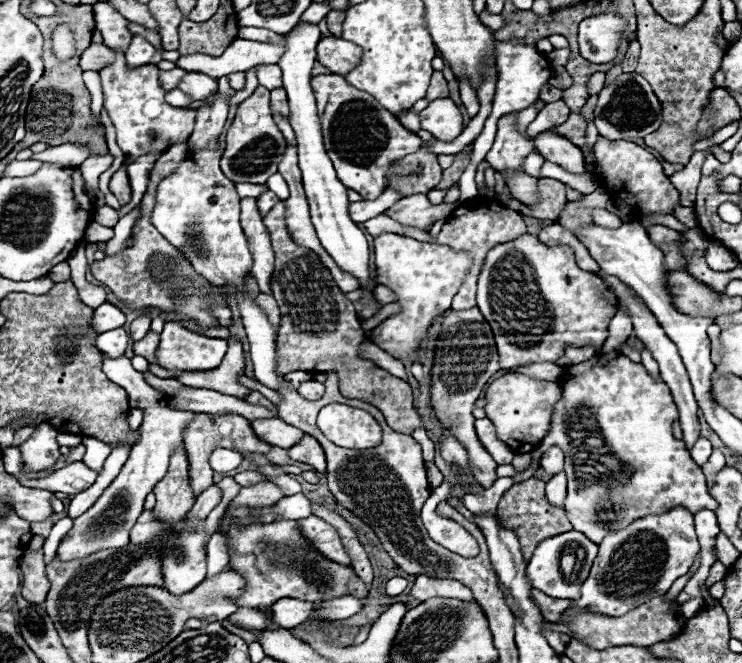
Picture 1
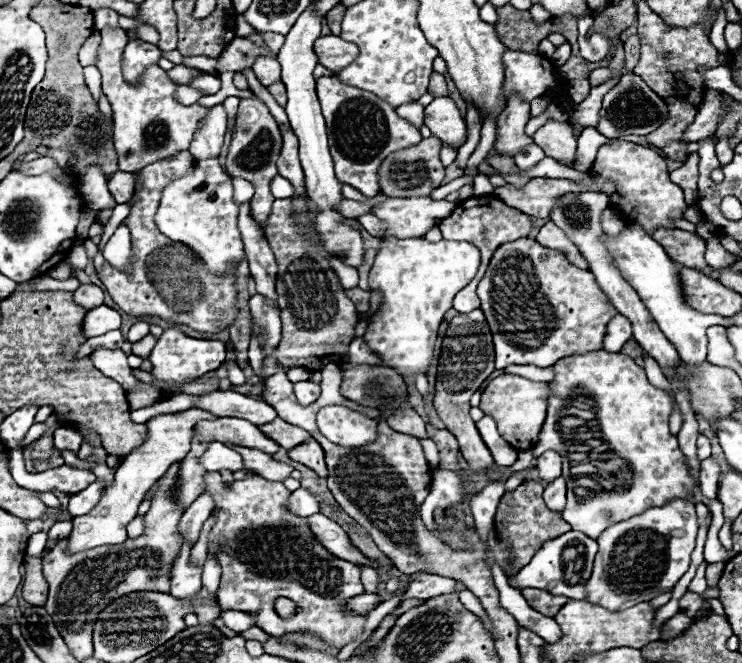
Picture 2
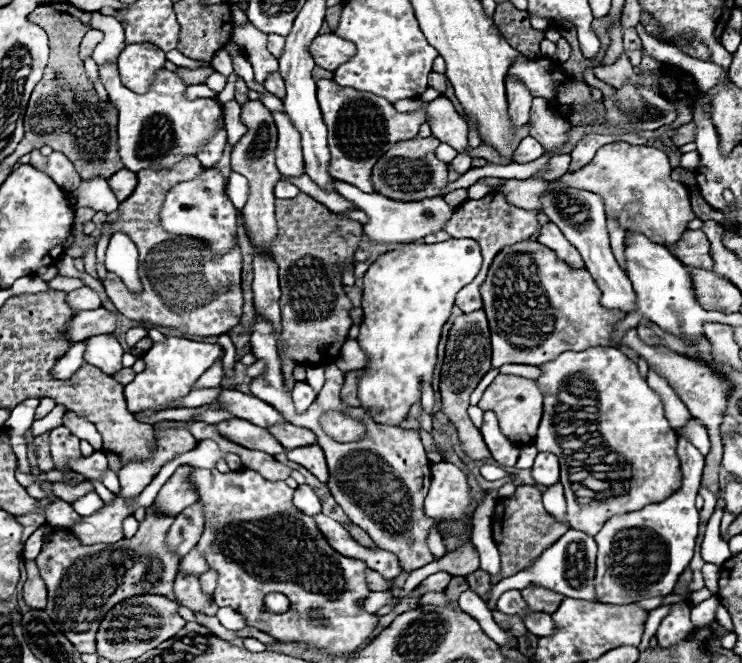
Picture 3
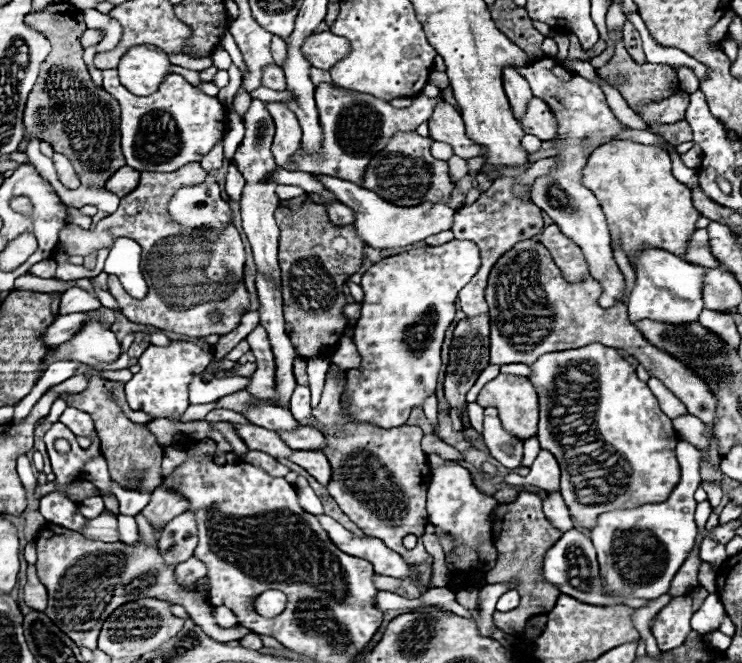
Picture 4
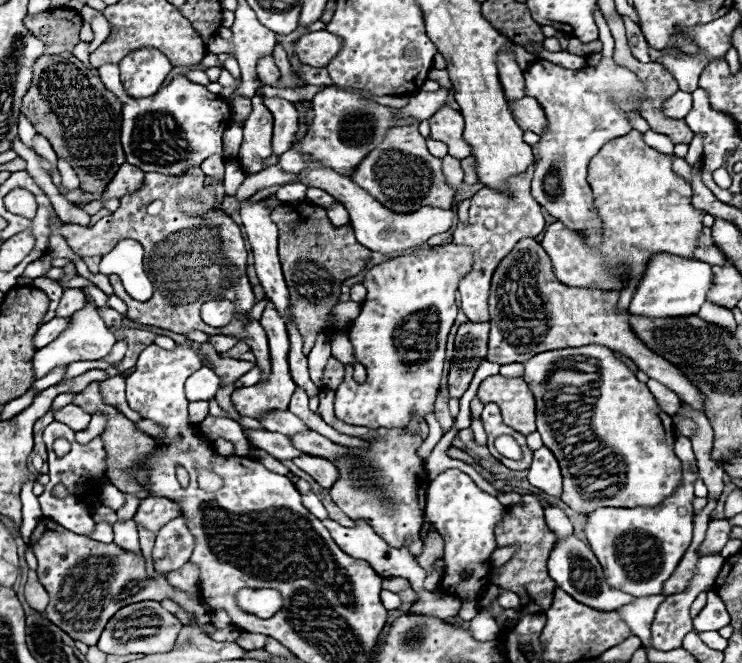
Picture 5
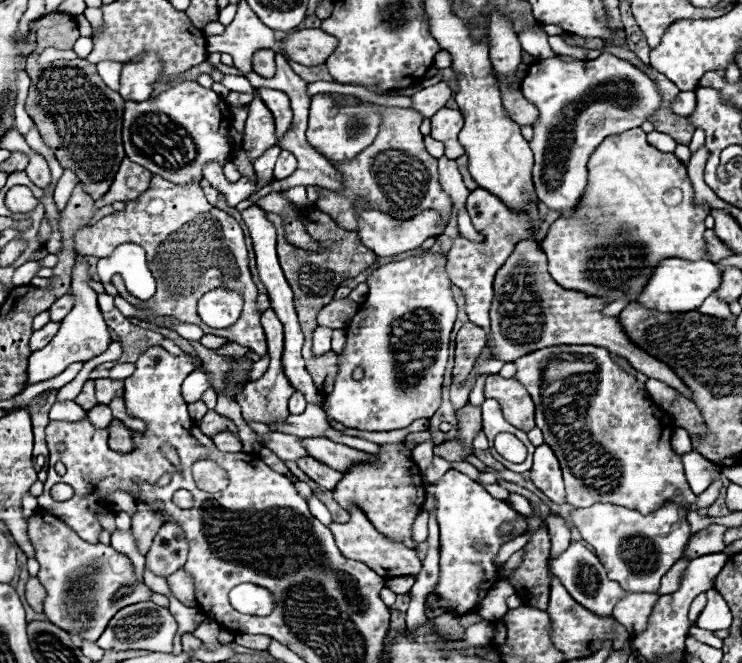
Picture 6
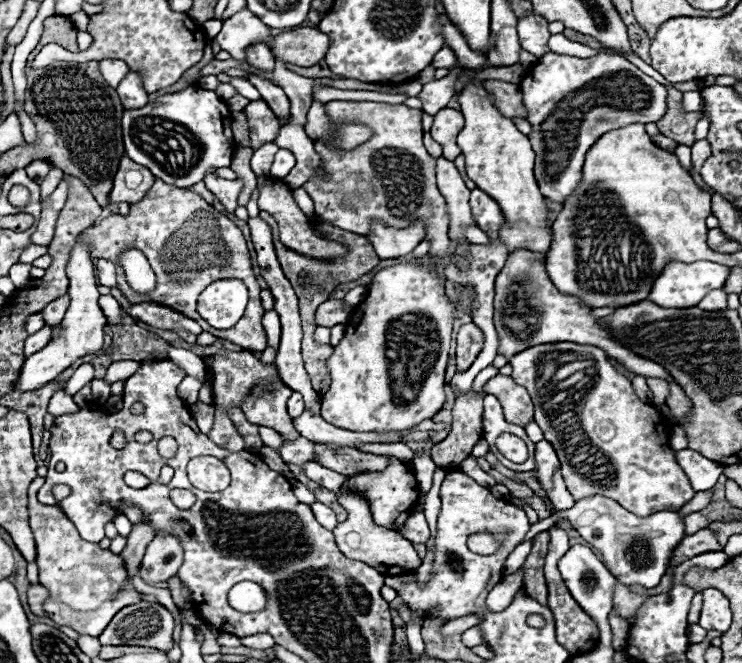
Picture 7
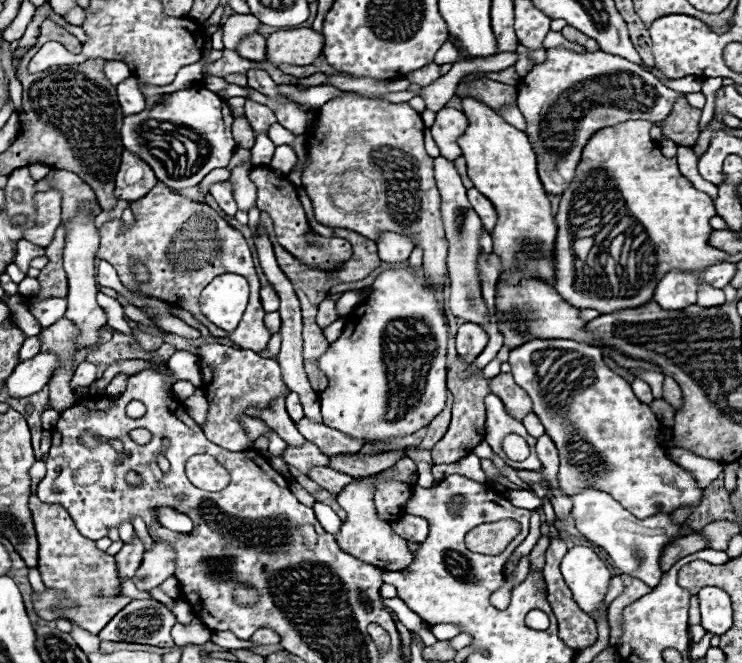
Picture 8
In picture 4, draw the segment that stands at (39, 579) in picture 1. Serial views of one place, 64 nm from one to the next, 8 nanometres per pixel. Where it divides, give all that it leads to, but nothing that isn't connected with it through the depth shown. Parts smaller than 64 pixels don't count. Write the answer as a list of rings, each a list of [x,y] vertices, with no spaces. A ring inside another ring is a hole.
[[[28,566],[28,582],[24,586],[24,600],[32,610],[44,610],[48,596],[46,596],[46,588],[44,584],[38,580],[36,576],[36,566]]]

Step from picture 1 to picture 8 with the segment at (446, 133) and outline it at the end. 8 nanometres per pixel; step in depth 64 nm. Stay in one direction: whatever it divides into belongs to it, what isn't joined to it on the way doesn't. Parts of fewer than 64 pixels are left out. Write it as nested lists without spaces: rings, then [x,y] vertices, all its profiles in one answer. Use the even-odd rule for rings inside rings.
[[[442,108],[436,114],[436,122],[430,130],[432,130],[432,136],[434,136],[436,144],[440,146],[440,154],[444,158],[456,160],[462,154],[456,140],[466,130],[466,126],[468,126],[468,120],[460,110]]]

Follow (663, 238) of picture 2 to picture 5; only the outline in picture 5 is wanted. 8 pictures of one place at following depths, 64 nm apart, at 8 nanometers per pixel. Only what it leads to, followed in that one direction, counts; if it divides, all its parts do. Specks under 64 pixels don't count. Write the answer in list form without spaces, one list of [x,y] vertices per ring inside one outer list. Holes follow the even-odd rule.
[[[710,228],[700,230],[698,246],[696,246],[692,258],[694,258],[694,260],[700,260],[700,262],[708,262],[710,266],[724,266],[726,258],[724,258],[724,254],[714,246],[712,236],[710,236]]]

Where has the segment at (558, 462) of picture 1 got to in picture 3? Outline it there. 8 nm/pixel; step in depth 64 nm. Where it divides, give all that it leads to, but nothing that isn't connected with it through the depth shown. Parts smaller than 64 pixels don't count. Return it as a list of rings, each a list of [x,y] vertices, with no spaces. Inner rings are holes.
[[[540,452],[532,466],[532,476],[534,476],[536,484],[542,484],[542,486],[556,484],[560,480],[558,456],[552,452]]]

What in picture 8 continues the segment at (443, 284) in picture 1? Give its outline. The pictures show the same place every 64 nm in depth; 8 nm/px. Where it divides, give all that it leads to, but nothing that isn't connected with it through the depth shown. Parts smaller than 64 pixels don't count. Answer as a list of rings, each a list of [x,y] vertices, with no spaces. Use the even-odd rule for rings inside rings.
[[[400,268],[400,270],[384,270],[372,284],[372,292],[370,296],[360,302],[354,312],[350,316],[346,316],[346,328],[342,332],[342,336],[330,344],[328,352],[322,354],[318,358],[318,366],[320,370],[328,376],[330,386],[328,390],[324,390],[324,394],[320,394],[320,404],[322,404],[322,418],[326,426],[332,426],[336,430],[342,430],[344,434],[350,434],[352,438],[366,438],[368,442],[386,442],[390,438],[396,436],[406,436],[412,434],[420,428],[424,428],[426,424],[430,424],[434,420],[434,416],[438,416],[446,404],[446,346],[448,346],[448,328],[444,322],[444,312],[442,312],[442,304],[438,302],[436,290],[432,290],[426,284],[426,278],[410,268]]]

